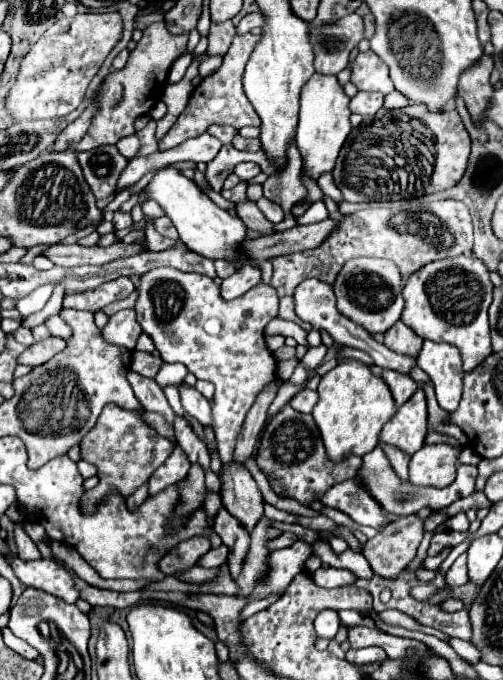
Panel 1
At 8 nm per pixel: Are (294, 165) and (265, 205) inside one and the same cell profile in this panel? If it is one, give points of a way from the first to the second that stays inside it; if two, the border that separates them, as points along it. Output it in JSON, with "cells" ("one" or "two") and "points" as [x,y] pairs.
{"cells":"two","points":[[263,197],[280,205],[285,211],[285,220],[274,226]]}

